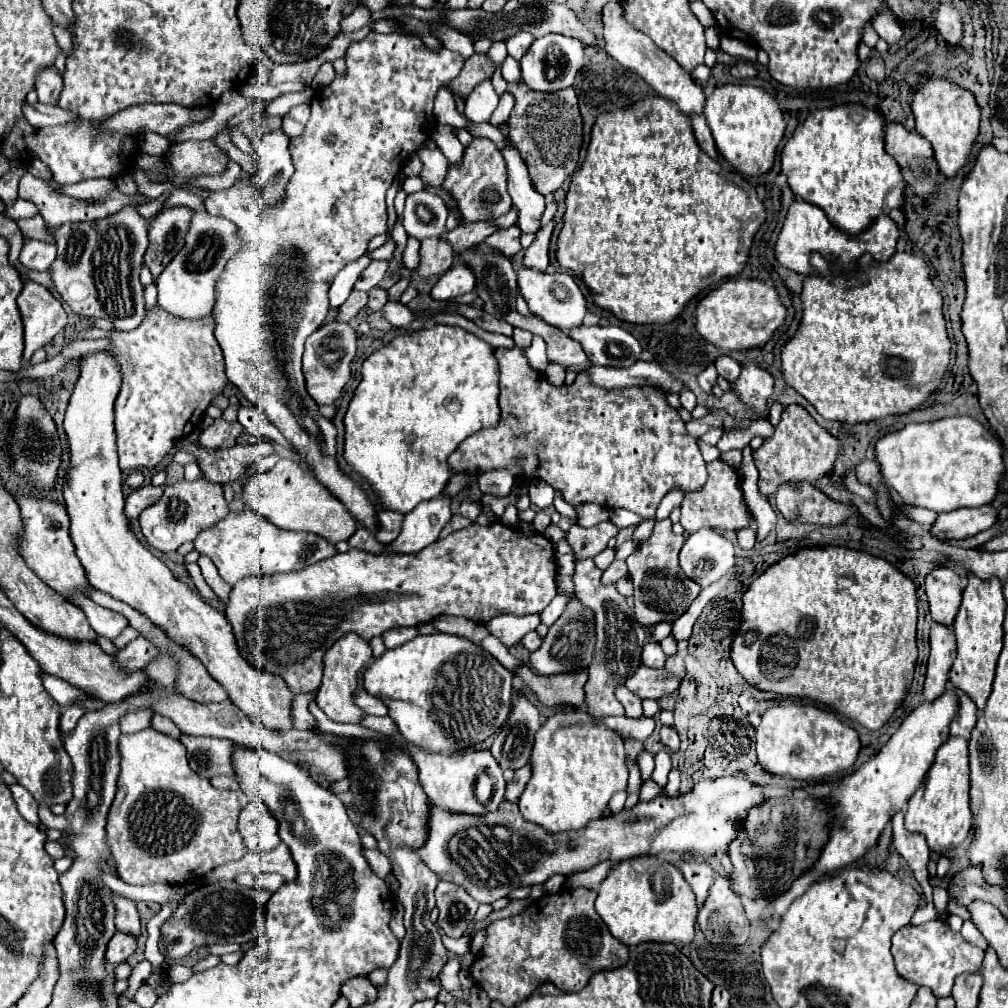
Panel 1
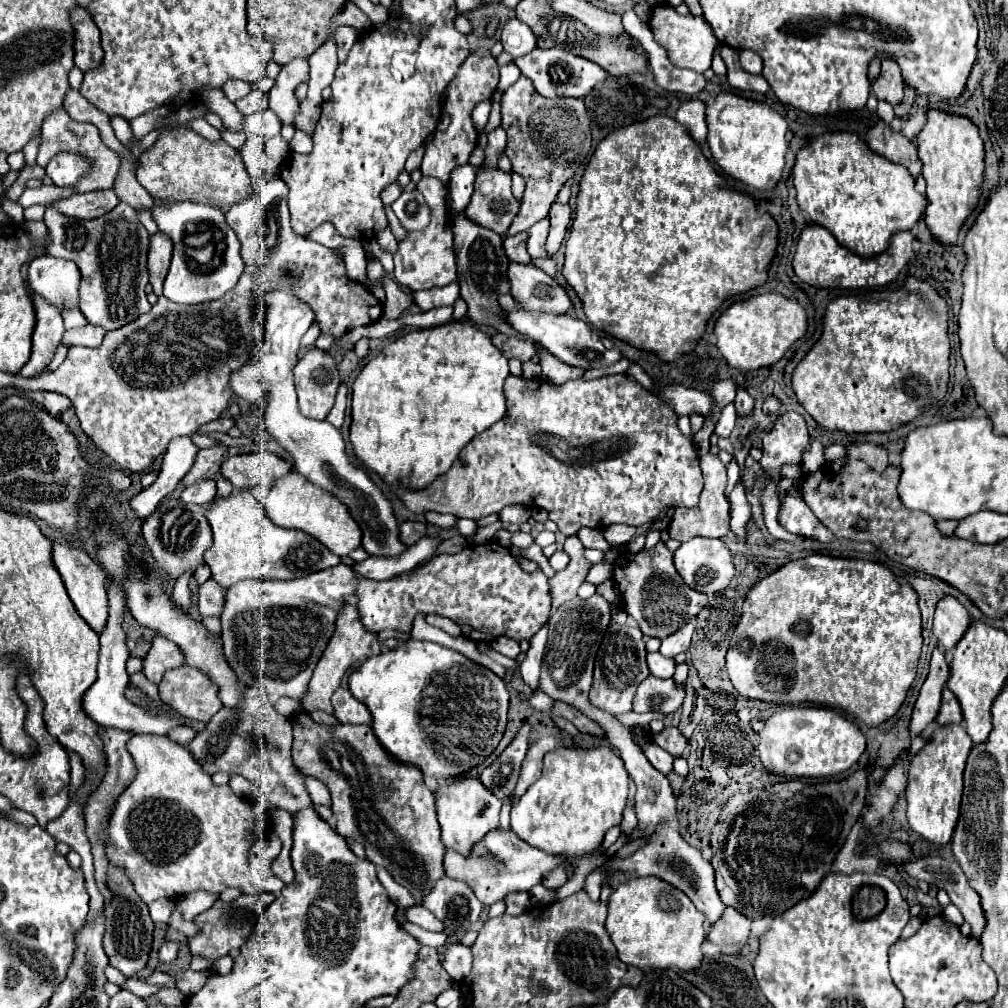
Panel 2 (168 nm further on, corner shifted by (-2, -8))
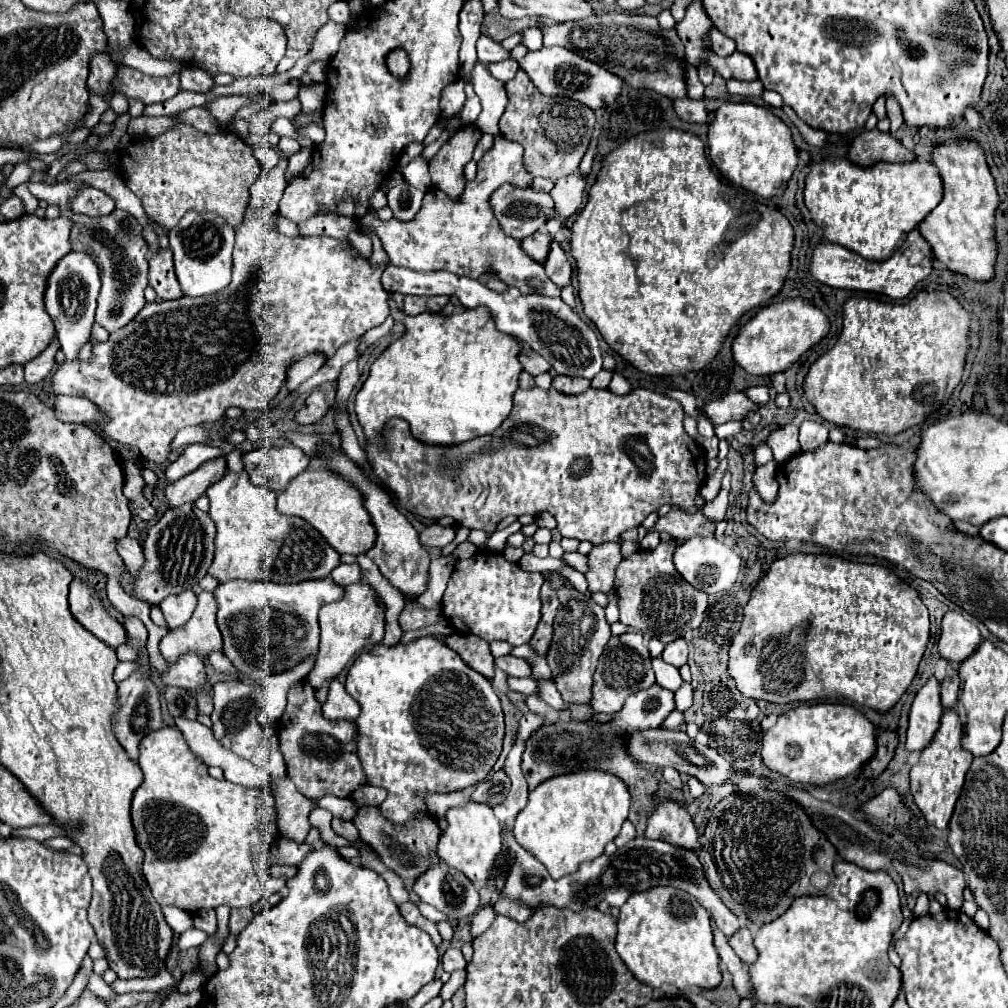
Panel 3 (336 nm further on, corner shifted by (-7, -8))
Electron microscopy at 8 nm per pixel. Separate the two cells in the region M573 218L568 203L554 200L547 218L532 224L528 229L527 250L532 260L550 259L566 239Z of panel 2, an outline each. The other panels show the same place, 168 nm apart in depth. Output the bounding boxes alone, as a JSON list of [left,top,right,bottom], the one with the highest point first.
[[547,200,573,256],[527,218,550,260]]

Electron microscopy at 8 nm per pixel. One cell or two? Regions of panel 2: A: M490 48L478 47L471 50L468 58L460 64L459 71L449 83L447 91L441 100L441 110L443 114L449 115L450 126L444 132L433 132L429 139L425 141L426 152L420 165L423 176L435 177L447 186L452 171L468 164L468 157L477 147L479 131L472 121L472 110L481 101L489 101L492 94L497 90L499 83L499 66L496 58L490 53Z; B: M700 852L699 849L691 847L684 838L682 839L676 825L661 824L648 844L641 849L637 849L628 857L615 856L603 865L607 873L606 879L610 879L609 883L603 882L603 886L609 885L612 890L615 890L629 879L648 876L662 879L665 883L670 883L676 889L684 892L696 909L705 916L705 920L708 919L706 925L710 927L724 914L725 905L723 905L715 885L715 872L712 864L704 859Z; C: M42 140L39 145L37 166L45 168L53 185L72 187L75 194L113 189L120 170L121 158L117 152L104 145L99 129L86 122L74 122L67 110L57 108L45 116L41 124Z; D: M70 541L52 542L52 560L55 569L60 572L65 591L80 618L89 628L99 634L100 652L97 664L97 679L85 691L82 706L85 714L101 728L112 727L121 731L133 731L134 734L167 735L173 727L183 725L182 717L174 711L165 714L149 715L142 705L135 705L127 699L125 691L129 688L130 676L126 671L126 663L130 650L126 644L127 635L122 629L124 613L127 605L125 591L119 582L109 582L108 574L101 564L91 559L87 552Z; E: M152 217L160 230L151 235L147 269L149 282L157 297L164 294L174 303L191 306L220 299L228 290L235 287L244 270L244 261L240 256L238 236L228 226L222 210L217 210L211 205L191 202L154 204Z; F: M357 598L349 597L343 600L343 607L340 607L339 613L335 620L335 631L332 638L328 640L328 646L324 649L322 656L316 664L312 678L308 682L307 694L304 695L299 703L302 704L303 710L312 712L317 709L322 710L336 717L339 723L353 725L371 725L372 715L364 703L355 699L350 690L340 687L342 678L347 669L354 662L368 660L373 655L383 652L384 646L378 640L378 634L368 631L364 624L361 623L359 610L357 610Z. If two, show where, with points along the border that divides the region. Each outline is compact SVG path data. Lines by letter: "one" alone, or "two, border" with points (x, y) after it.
A: one
B: one
C: two, border (46, 167), (61, 151), (84, 157), (88, 167), (71, 186)
D: two, border (108, 581), (106, 584), (108, 613), (105, 627), (100, 634)
E: two, border (159, 230), (168, 237), (172, 244), (170, 264), (162, 286), (163, 293)
F: two, border (339, 686), (331, 694), (330, 698), (333, 714)

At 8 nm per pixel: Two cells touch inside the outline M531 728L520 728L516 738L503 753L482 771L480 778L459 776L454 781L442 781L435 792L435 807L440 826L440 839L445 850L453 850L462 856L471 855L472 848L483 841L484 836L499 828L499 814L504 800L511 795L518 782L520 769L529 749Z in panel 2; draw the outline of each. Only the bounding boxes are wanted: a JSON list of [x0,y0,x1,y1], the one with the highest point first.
[[479,726,530,800],[435,775,504,856]]

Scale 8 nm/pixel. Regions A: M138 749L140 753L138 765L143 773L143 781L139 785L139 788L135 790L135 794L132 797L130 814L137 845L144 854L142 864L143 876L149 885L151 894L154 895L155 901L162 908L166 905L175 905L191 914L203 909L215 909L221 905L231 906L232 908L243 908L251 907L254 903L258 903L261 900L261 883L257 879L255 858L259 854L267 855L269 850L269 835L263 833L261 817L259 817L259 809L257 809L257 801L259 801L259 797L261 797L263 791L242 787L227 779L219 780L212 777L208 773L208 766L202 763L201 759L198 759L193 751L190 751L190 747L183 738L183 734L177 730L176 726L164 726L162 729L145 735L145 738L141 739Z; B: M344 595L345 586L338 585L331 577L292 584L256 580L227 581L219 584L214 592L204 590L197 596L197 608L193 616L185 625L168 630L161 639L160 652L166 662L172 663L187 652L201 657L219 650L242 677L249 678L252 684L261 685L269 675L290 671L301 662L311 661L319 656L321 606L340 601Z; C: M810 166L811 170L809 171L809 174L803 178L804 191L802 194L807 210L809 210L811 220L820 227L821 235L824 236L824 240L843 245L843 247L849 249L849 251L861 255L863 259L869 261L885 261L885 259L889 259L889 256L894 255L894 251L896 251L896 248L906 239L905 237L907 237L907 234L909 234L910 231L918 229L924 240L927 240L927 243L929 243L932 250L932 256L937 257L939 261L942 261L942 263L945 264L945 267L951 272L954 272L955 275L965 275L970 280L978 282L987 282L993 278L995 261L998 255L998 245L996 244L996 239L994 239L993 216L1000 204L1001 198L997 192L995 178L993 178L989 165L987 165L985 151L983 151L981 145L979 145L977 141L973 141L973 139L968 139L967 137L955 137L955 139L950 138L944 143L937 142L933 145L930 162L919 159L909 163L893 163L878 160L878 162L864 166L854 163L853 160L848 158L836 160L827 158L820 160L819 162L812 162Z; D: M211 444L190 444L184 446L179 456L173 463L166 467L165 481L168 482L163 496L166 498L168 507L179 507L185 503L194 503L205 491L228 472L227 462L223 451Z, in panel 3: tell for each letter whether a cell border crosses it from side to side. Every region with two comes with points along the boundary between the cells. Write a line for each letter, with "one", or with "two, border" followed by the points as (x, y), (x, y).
A: one
B: two, border (213, 592), (212, 595), (217, 604), (215, 620), (221, 635), (222, 650)
C: two, border (929, 162), (938, 171), (942, 196), (918, 225), (918, 228)
D: two, border (223, 456), (217, 456), (203, 462), (187, 474), (168, 484)

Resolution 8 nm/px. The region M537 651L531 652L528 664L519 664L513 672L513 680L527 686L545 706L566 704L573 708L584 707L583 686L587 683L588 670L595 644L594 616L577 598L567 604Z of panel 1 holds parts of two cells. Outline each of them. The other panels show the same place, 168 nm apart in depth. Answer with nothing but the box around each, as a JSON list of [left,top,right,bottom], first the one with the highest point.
[[528,598,595,676],[513,664,588,708]]

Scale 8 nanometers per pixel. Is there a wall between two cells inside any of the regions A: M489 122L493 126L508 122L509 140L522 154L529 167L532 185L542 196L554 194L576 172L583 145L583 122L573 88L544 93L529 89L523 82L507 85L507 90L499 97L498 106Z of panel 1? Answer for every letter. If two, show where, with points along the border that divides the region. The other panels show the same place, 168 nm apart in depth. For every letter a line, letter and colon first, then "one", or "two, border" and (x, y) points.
A: two, border (506, 90), (514, 99), (514, 104), (507, 121)

